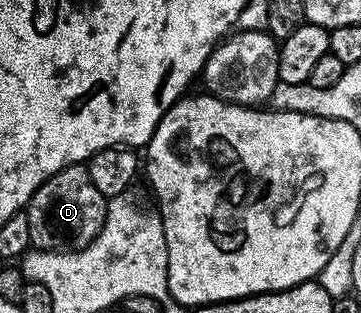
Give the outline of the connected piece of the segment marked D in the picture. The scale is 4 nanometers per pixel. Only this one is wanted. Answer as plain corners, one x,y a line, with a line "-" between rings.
85,165
65,166
63,170
53,174
47,182
42,182
24,207
24,212
28,216
31,247
35,250
83,250
98,235
104,224
107,201
106,195
99,192
96,184
92,184
89,169

